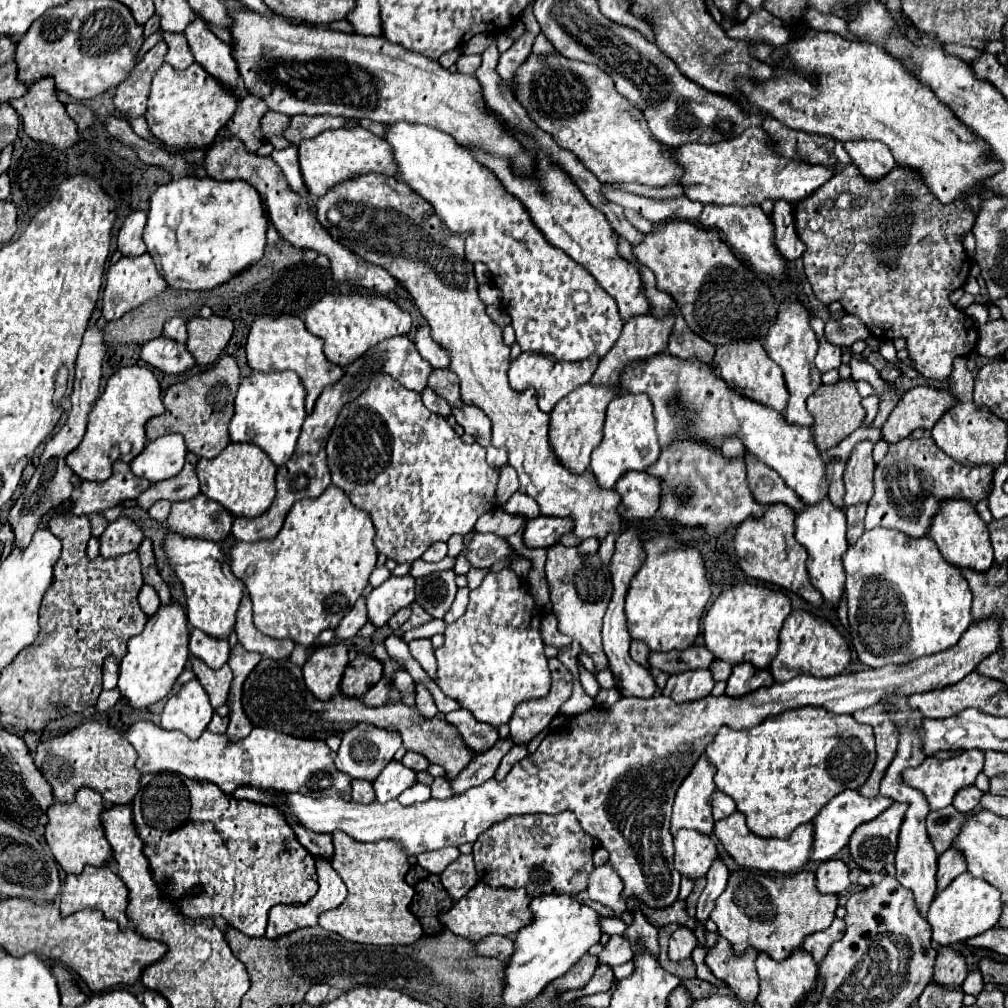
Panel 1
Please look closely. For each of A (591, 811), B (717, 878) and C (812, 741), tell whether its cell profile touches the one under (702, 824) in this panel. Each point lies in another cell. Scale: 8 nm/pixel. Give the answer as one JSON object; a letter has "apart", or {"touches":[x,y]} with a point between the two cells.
{"A":{"touches":[675,794]},"B":"apart","C":{"touches":[715,768]}}

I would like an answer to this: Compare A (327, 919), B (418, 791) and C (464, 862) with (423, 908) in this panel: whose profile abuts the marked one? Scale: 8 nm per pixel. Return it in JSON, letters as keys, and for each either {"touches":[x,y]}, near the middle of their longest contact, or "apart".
{"A":{"touches":[413,913]},"B":"apart","C":{"touches":[447,892]}}

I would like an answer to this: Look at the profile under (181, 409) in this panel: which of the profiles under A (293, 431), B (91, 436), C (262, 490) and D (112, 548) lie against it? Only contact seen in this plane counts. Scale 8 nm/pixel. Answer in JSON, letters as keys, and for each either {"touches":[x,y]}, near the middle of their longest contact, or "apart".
{"A":{"touches":[233,411]},"B":{"touches":[154,416]},"C":{"touches":[215,456]},"D":"apart"}

